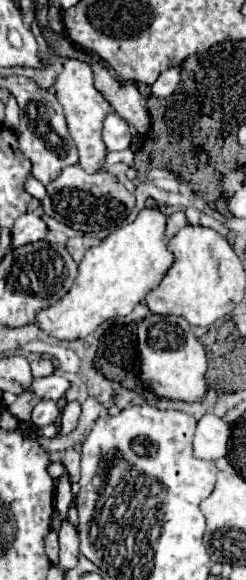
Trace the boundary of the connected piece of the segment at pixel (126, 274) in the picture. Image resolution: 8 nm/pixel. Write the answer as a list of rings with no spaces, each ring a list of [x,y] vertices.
[[[148,198],[132,224],[114,230],[84,254],[72,290],[58,304],[42,310],[34,324],[58,340],[76,340],[86,338],[110,318],[130,314],[176,262],[176,256],[168,252],[168,238],[164,236],[166,222],[168,214],[160,210],[154,198]]]

